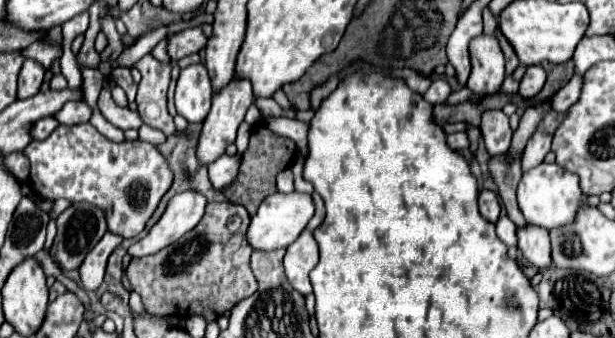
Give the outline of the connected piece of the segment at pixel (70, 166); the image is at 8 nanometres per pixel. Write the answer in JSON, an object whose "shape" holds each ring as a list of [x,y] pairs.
{"shape":[[[60,124],[46,140],[32,140],[24,154],[30,160],[30,184],[40,198],[92,202],[104,210],[108,230],[122,238],[134,238],[144,230],[174,180],[168,160],[156,146],[138,140],[112,142],[92,124]]]}

